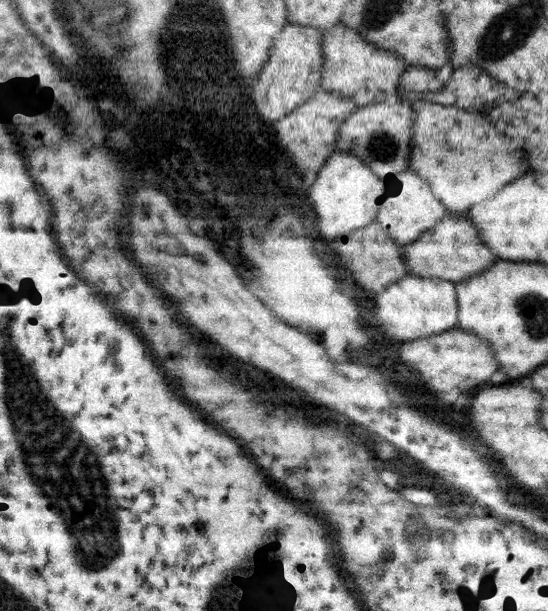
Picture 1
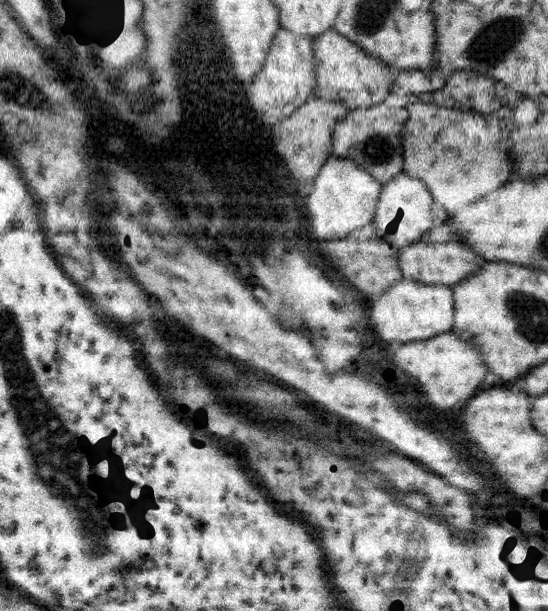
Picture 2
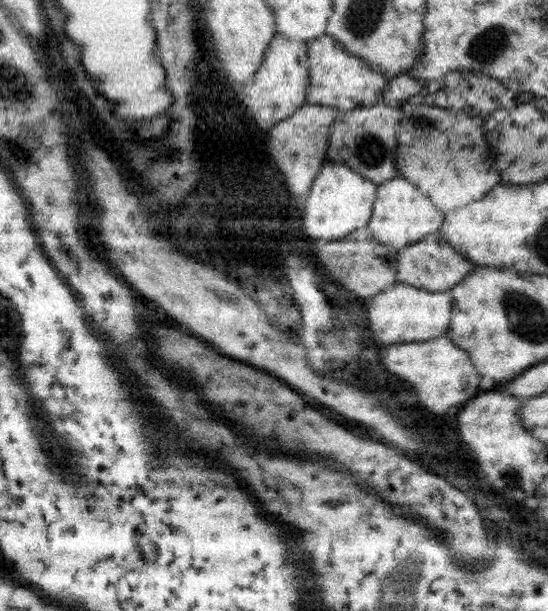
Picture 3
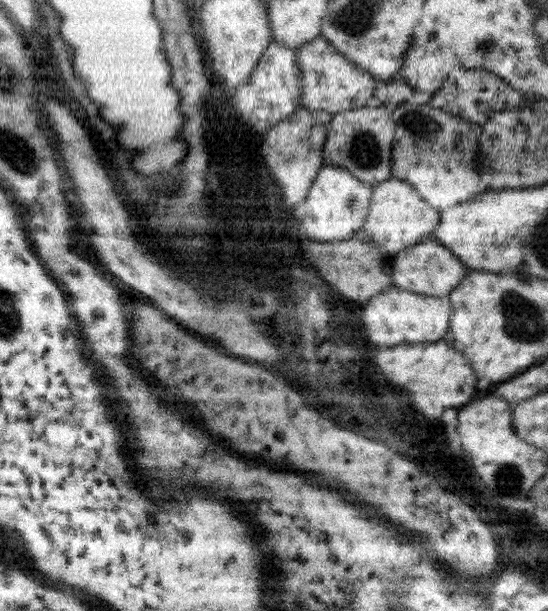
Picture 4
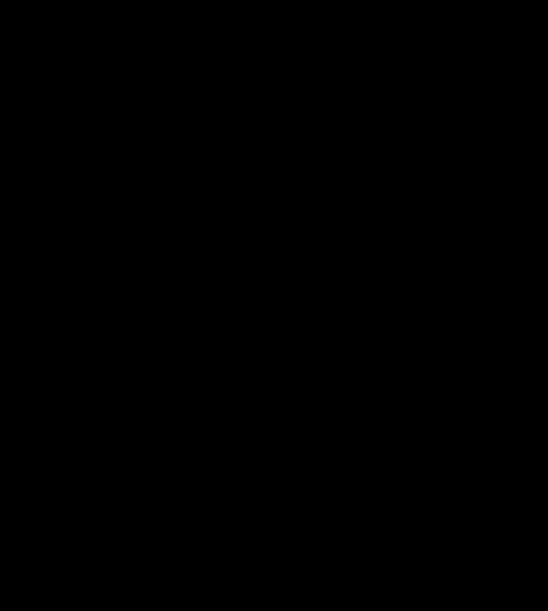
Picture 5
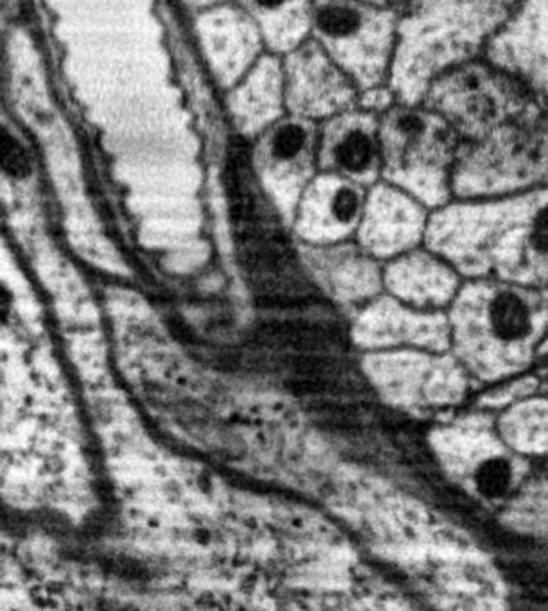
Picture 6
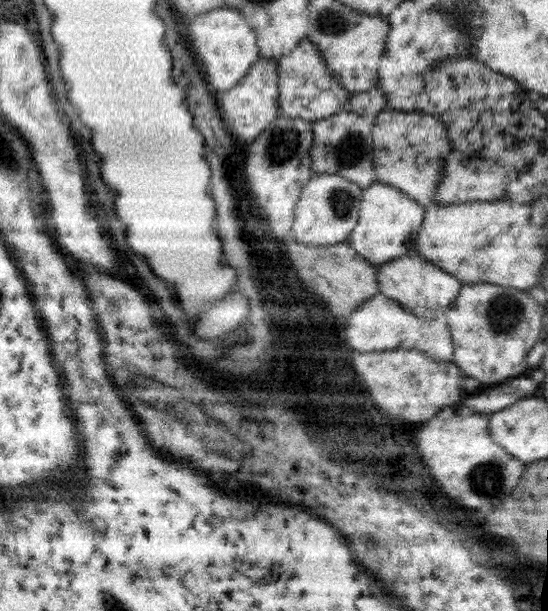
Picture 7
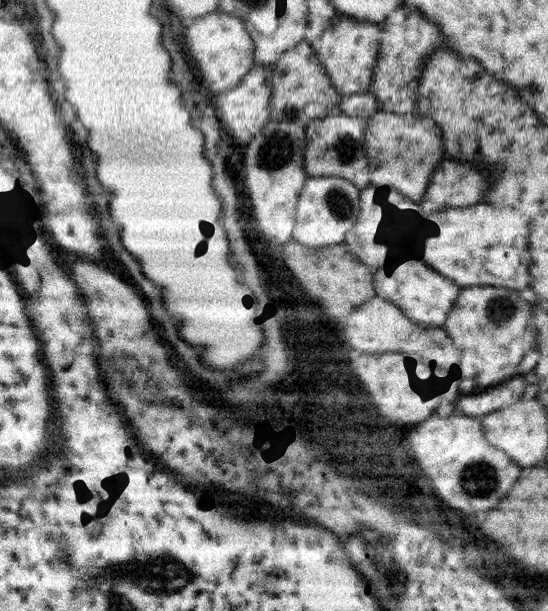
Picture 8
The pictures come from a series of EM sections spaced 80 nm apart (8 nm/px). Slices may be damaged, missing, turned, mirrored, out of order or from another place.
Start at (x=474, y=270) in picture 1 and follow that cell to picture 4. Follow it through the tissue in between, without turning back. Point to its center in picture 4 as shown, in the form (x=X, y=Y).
(x=428, y=269)

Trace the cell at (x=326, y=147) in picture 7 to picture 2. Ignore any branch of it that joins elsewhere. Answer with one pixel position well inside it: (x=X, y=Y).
(x=369, y=136)

